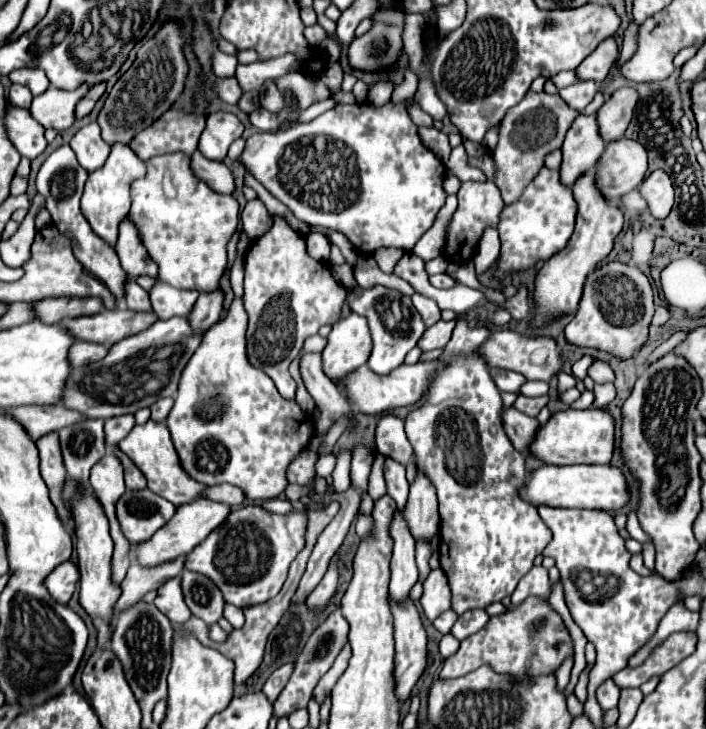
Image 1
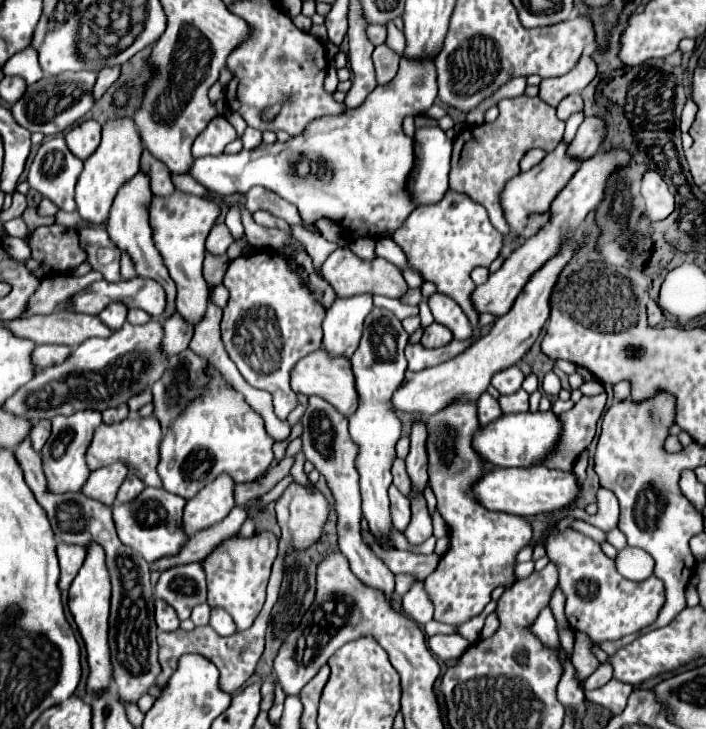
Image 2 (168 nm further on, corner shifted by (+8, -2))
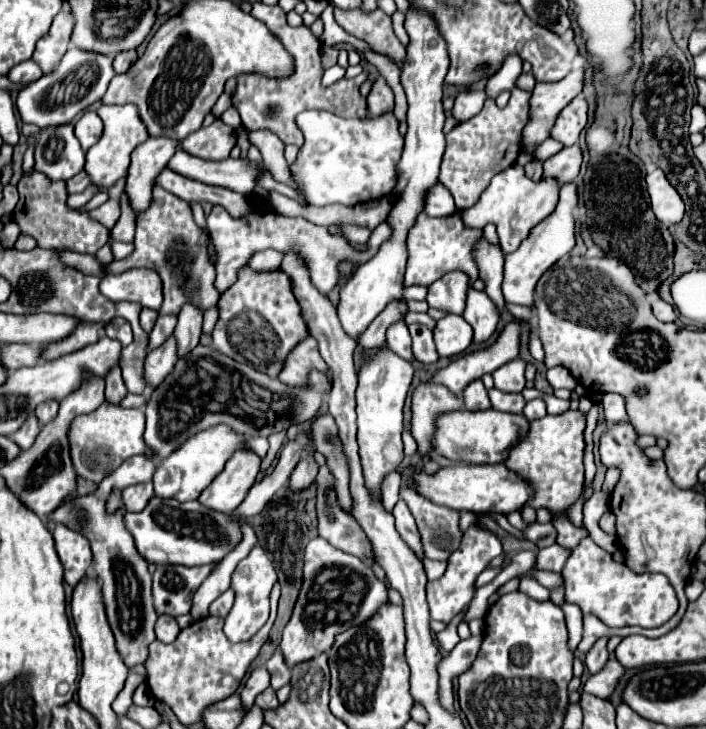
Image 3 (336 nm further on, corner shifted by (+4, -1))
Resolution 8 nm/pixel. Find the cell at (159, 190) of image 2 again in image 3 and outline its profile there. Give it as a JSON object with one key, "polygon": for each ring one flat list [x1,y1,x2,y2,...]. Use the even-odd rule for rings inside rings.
{"polygon":[[154,186,154,204,150,204,150,212,142,212,142,216,138,216,136,220,134,252,124,260,110,262,104,272,122,274,130,268,148,268,160,274,164,282,164,304,160,308,160,314,178,314,182,304,186,302,202,304,202,310,208,310,220,298,220,292,214,286,216,272,208,258,206,236,194,224,190,204,164,190,162,186]]}

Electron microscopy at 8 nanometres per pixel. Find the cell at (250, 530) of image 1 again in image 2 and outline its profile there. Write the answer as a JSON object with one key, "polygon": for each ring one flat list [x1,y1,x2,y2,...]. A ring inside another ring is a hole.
{"polygon":[[258,533,250,539,232,537,224,541,220,547,216,547,202,561,208,577,208,605,224,607,234,619,236,631,246,631,258,617,264,605,266,585,276,555,278,555,278,537,274,537,272,533]]}

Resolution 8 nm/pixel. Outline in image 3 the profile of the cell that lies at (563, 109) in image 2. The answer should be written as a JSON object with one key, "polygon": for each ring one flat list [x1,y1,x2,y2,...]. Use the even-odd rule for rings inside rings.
{"polygon":[[576,96,556,118,556,124,552,128,552,138,562,142,564,146,572,146,578,142,578,136,588,120,588,104,580,96]]}

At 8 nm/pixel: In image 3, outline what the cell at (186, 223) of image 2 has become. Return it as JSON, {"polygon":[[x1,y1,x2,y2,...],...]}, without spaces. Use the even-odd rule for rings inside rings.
{"polygon":[[186,302,178,314,178,324,174,330,176,342,178,342,178,354,184,356,190,352,202,334,202,308,198,304]]}

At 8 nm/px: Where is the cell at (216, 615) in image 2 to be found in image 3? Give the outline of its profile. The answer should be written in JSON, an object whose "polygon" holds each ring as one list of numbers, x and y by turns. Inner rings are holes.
{"polygon":[[226,590,222,596,218,596,218,598,210,604,210,614,218,616,218,618,224,618,224,616,230,612,232,604,234,604,234,592,232,592,232,590]]}

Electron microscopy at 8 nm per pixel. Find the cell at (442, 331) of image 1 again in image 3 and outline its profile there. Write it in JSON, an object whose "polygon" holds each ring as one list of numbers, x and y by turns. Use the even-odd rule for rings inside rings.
{"polygon":[[444,316,436,322,434,330,434,342,440,356,458,356,464,352,472,342,472,328,462,316]]}

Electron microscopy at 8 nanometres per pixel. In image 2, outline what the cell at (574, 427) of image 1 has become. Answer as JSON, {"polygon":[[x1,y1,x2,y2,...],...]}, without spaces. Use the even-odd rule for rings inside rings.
{"polygon":[[552,411,546,413,510,413,510,415,502,415,496,421,492,421,490,425,480,425,478,433,474,433,472,437,472,445,474,451,492,465,498,467,530,467,534,465,536,459,546,457,554,445,558,443,562,425,558,421,558,417]]}

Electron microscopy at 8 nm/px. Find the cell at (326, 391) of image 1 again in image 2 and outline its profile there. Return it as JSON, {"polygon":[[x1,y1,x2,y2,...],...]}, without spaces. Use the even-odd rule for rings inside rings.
{"polygon":[[310,397,308,407,302,417,304,433,302,433,302,451,306,459,314,463,314,467,324,475,326,485,334,497,334,511,336,511,336,529,338,529,338,547,348,557,352,573,366,585,382,589,386,597,390,599,394,591,394,575,392,571,378,559,372,551,372,547,362,537,362,511,360,511,360,491,358,491,358,471,354,467,354,459,358,453,356,443,350,439,348,433,348,419,338,413,330,403,322,401,320,397]]}

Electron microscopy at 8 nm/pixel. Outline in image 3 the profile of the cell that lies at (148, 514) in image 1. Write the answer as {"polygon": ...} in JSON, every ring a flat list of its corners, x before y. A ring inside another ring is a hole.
{"polygon":[[154,496,142,512,126,512,124,524,132,534,142,558,154,564,182,564,182,566,202,566,222,560,230,550,242,540,238,522,230,520,230,514,214,512,202,508,194,502,178,502]]}

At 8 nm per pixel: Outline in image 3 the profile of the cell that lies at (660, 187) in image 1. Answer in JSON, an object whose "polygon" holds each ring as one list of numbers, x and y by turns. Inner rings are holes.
{"polygon":[[658,168,646,176,648,194,652,200,652,210,662,224,674,224,684,216,684,202,674,186,666,180,664,172]]}

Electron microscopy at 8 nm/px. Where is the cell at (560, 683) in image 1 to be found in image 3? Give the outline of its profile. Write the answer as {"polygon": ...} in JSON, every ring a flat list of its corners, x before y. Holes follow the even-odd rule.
{"polygon":[[532,570,531,574,536,576,536,580,548,588,548,590,554,590,554,588,560,588,564,584,562,576,558,572,546,572,546,570]]}

